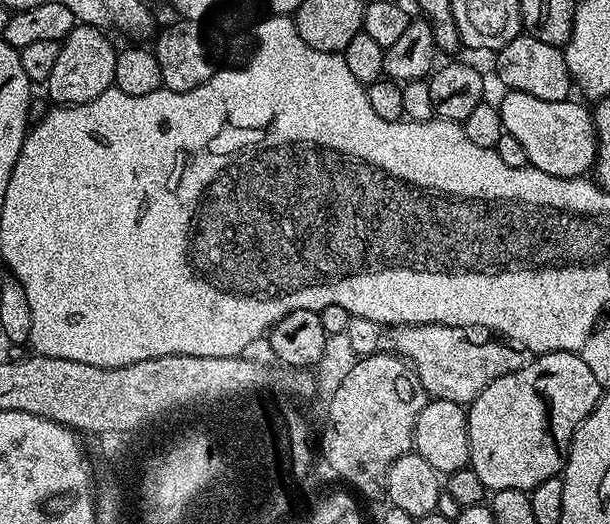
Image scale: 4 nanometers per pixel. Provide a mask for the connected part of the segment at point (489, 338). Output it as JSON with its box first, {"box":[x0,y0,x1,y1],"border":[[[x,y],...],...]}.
{"box":[390,324,533,406],"border":[[[405,324],[394,332],[390,347],[414,368],[428,397],[464,406],[470,406],[489,382],[521,370],[533,358],[529,349],[481,326]]]}

